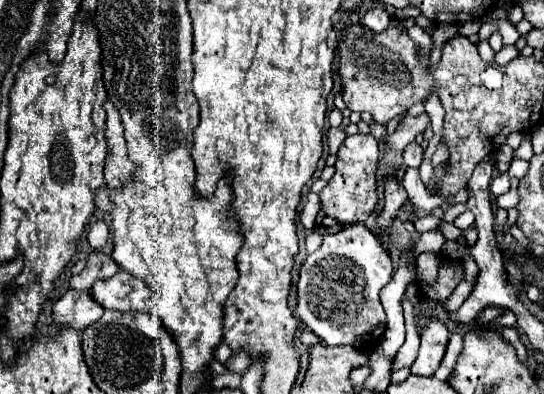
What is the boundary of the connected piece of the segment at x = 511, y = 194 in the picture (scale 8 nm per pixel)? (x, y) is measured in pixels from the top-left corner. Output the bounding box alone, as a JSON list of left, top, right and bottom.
[496,190,520,210]

